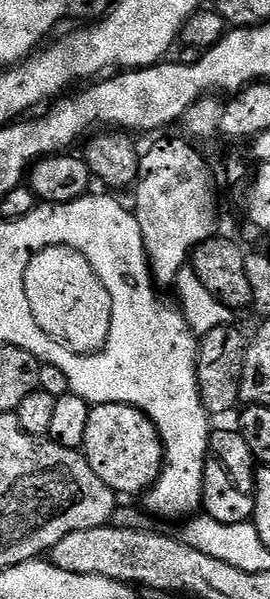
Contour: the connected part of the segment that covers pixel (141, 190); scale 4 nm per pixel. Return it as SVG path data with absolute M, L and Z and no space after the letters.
M164 138L156 141L147 152L145 149L141 155L138 181L134 185L136 198L134 206L132 205L132 213L140 225L151 278L162 290L168 286L173 287L177 283L195 247L204 240L215 237L219 231L217 230L218 204L212 172L203 156L192 146L194 144L187 139L184 140Z

